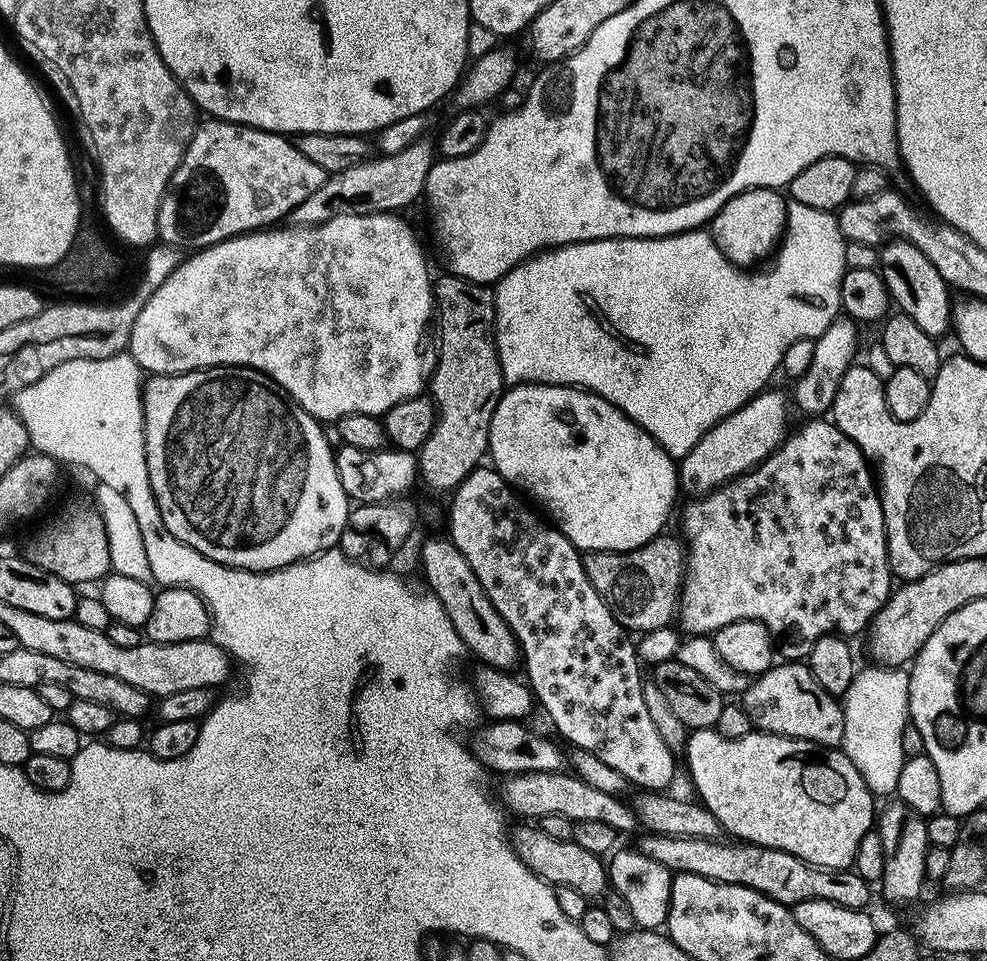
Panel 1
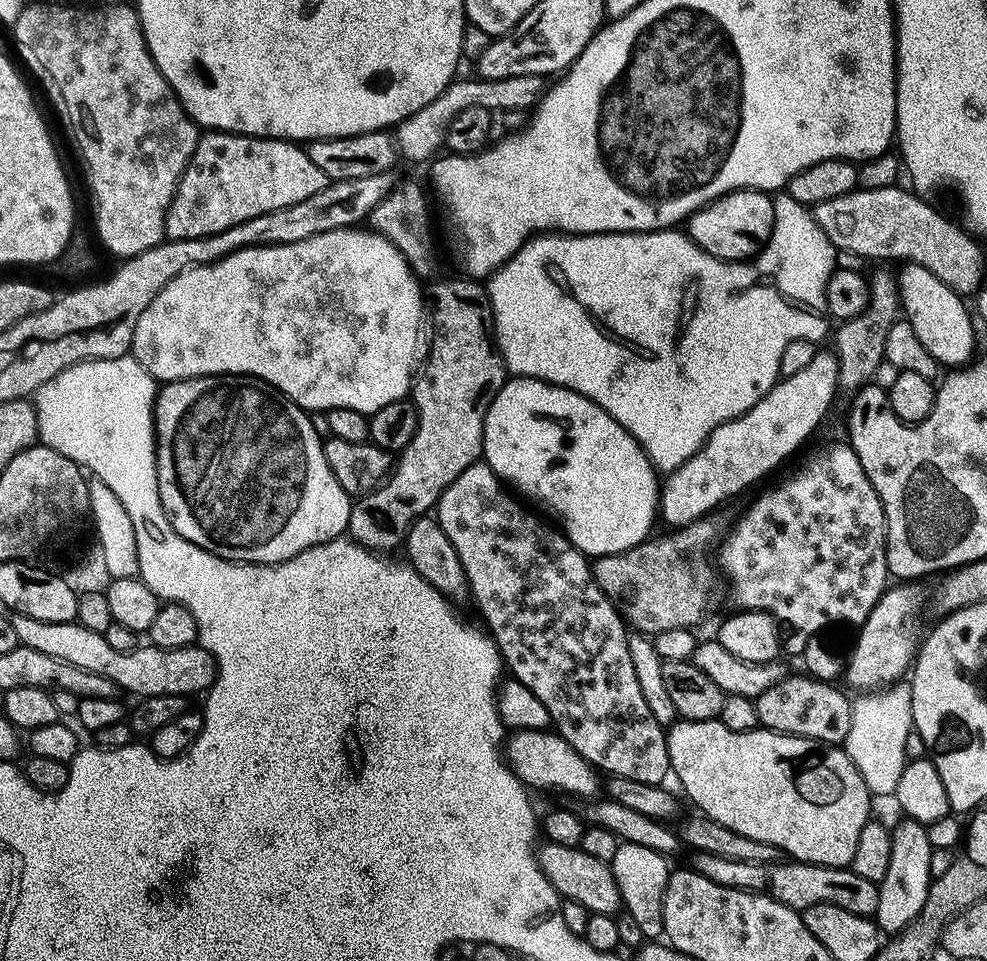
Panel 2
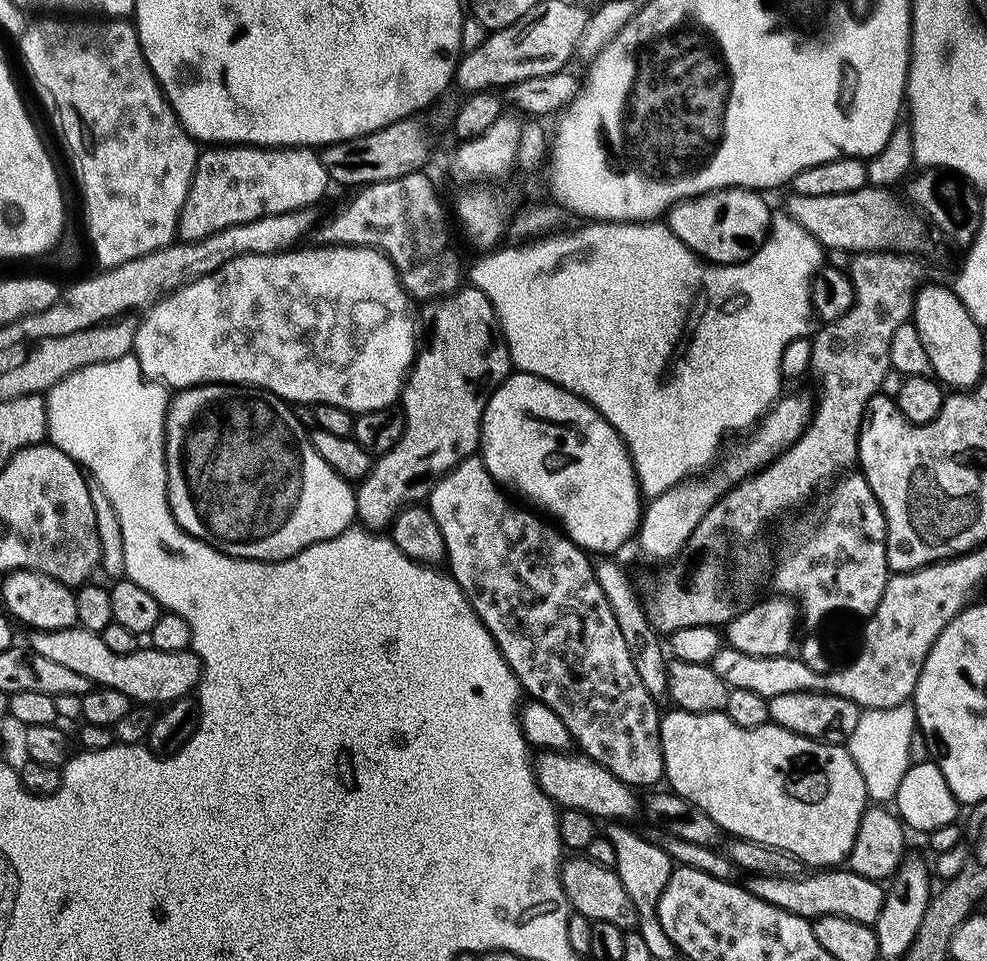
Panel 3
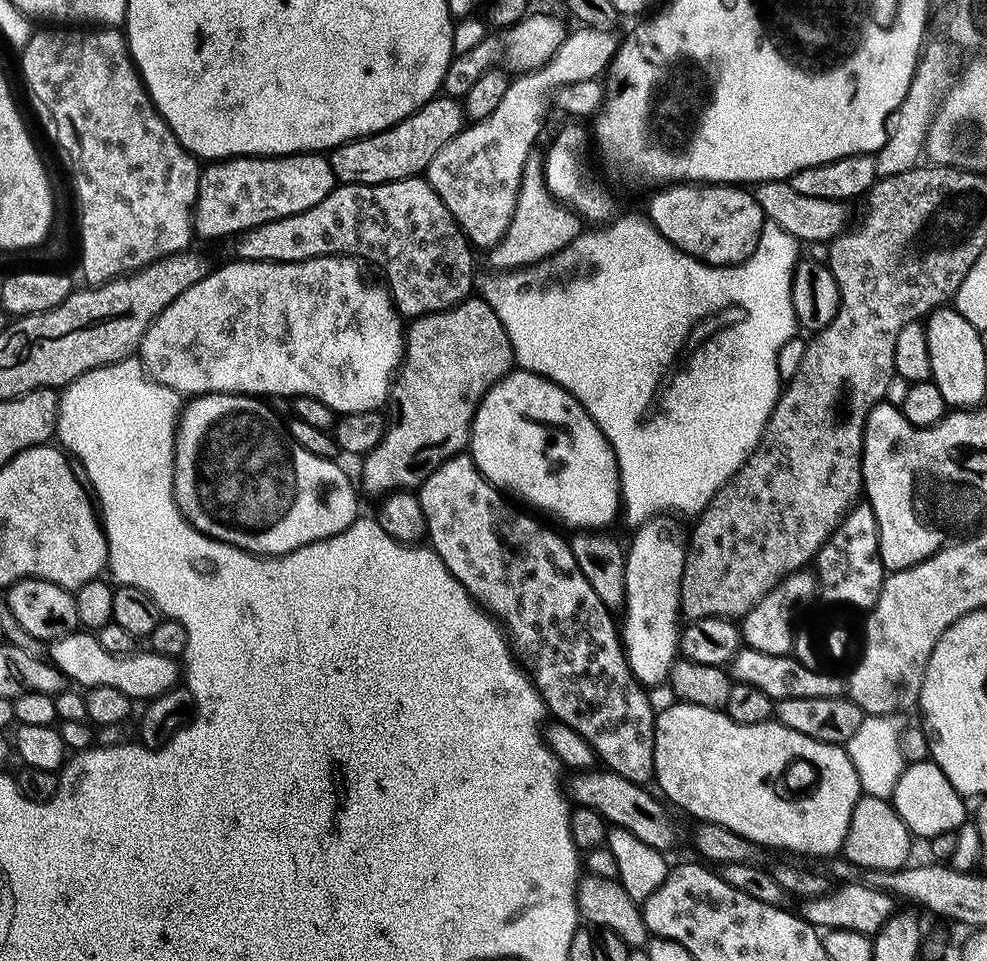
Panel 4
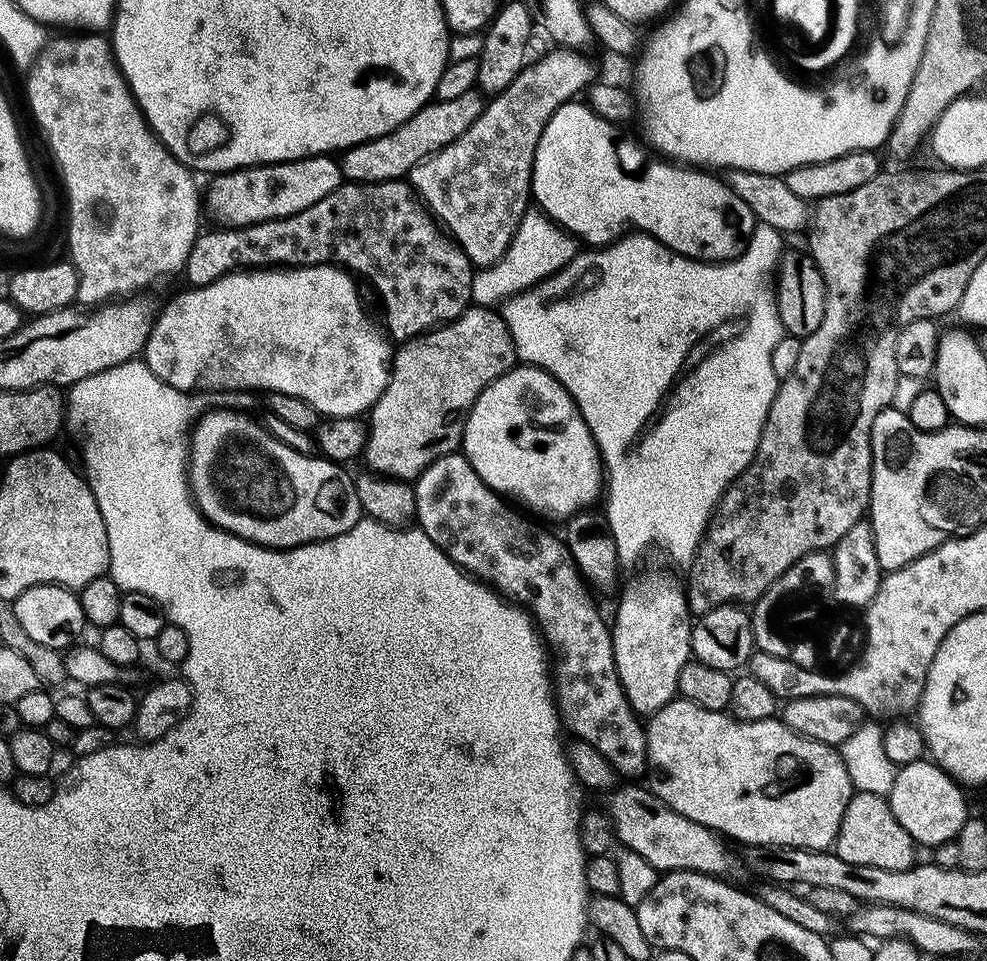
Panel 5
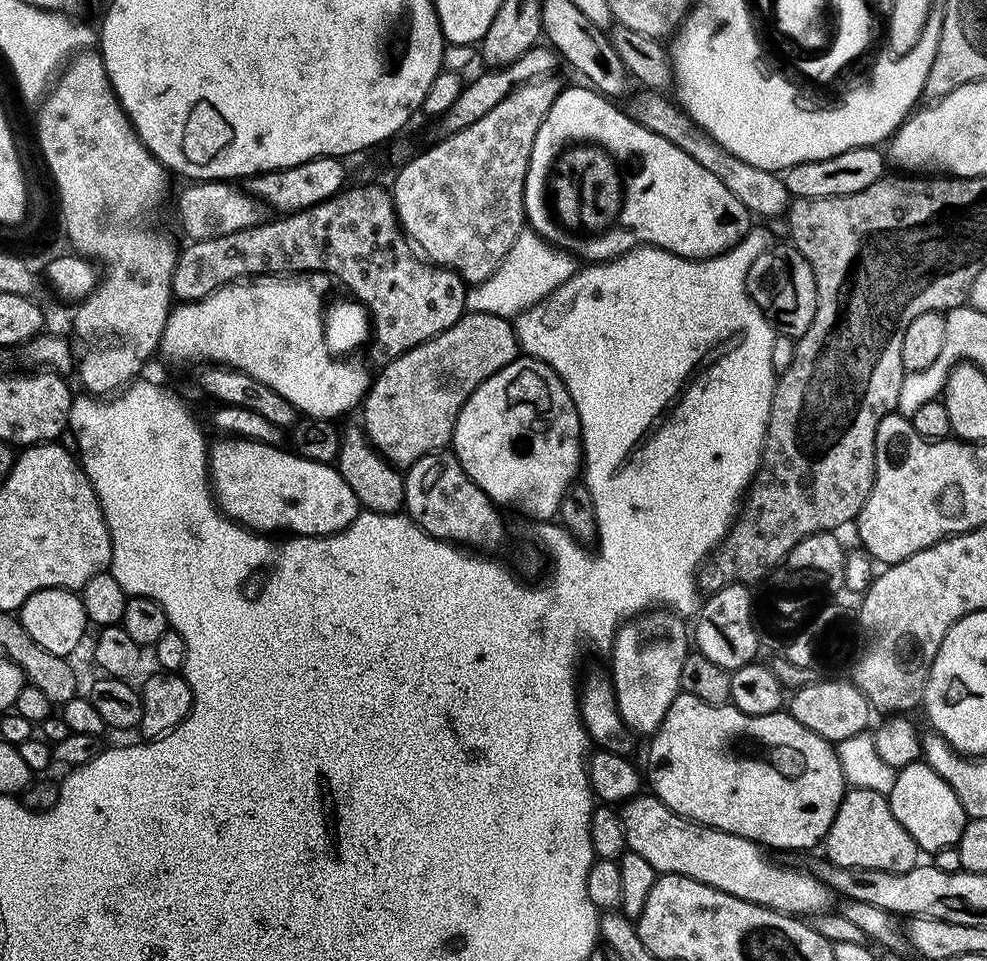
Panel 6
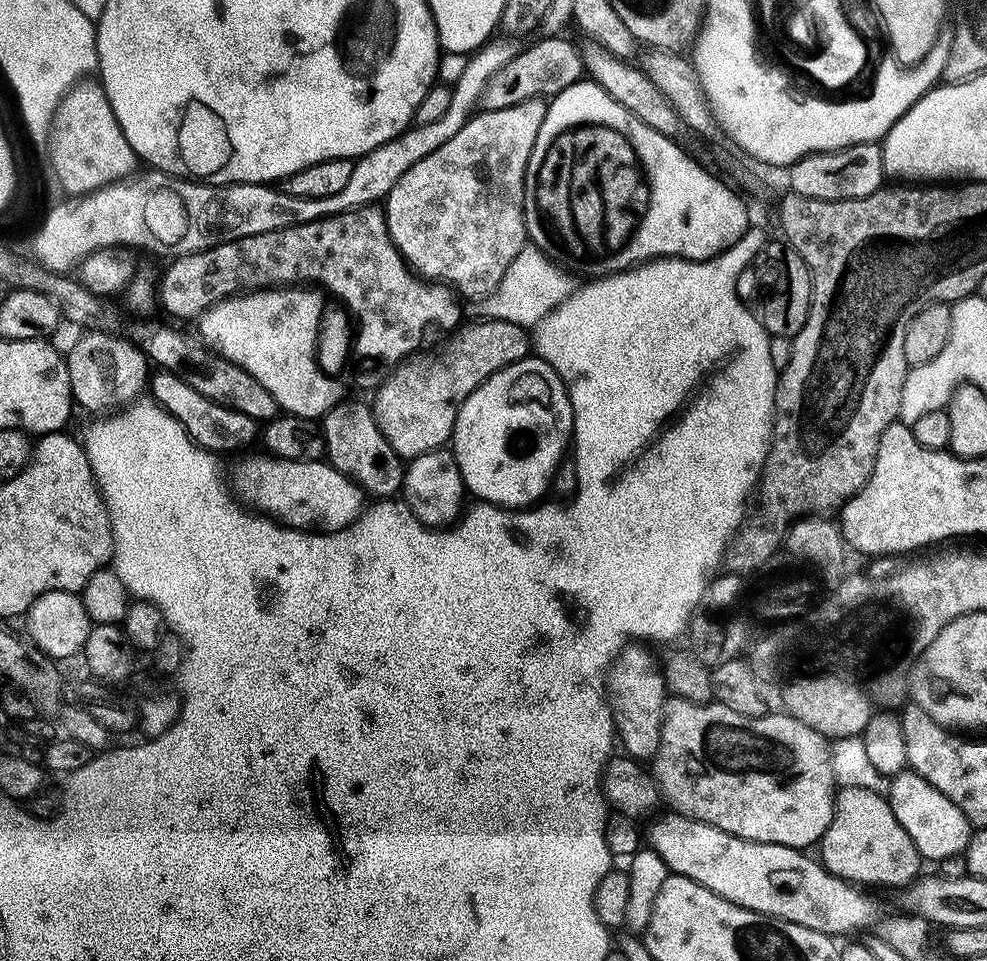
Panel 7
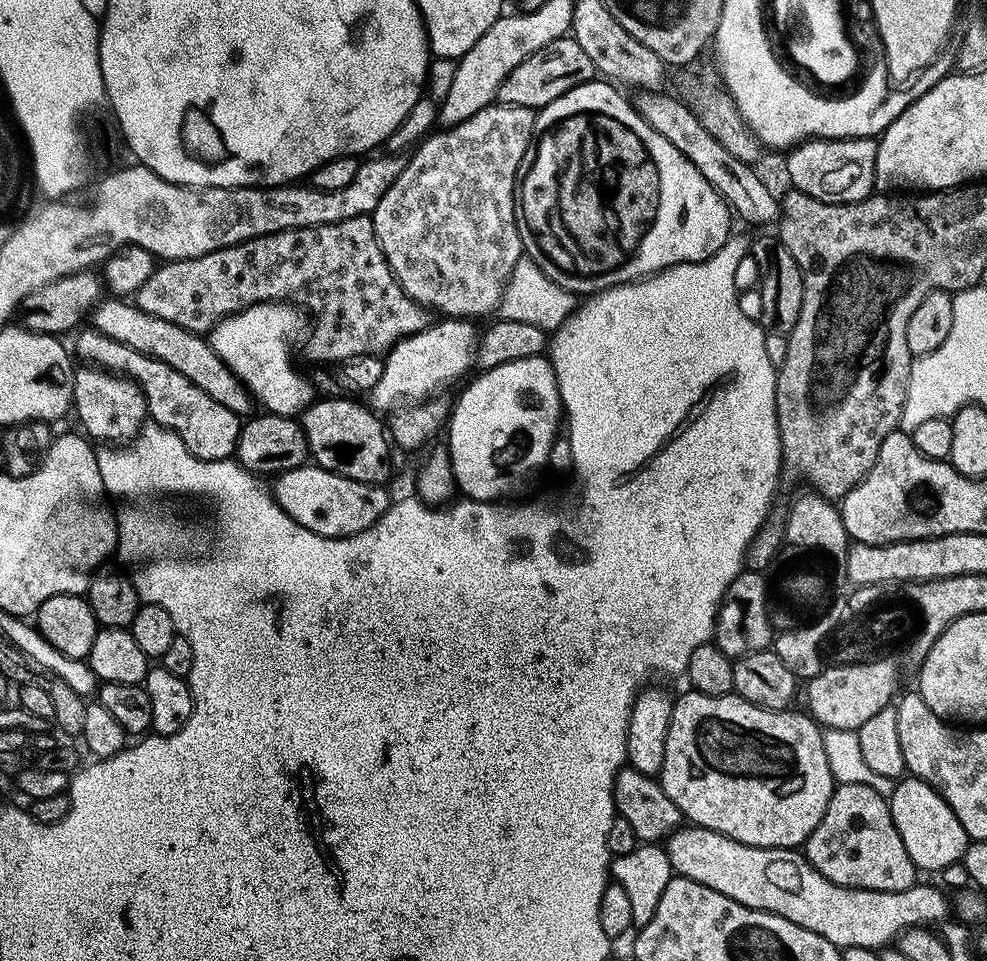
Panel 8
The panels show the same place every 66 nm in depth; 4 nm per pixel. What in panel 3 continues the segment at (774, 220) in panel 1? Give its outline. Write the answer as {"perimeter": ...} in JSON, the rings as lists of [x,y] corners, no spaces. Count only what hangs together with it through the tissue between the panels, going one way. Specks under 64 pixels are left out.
{"perimeter":[[[721,188],[705,196],[682,200],[667,213],[666,223],[672,233],[691,252],[712,266],[743,264],[768,239],[773,209],[759,191],[750,188]]]}

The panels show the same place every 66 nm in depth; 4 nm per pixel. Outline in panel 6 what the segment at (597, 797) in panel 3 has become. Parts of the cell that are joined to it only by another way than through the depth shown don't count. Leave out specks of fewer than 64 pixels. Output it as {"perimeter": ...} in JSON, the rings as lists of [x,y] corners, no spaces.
{"perimeter":[[[651,794],[633,796],[622,805],[619,813],[622,826],[626,826],[627,851],[646,858],[646,862],[650,862],[650,866],[657,874],[677,872],[686,878],[694,878],[698,882],[714,886],[726,894],[734,894],[734,898],[761,904],[763,908],[772,908],[775,912],[797,918],[809,918],[827,913],[833,907],[831,904],[832,900],[834,901],[834,893],[818,877],[812,875],[811,871],[799,872],[796,868],[783,868],[782,865],[767,860],[764,857],[765,849],[755,840],[747,840],[705,824],[698,824],[694,820],[687,820],[685,816],[679,816],[674,810],[667,808],[657,796]]]}

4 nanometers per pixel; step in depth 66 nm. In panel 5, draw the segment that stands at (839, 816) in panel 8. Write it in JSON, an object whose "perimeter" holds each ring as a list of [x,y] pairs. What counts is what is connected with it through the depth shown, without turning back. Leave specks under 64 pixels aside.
{"perimeter":[[[853,791],[842,814],[842,826],[836,835],[834,850],[845,862],[854,862],[854,866],[878,866],[878,870],[906,870],[918,860],[916,841],[902,830],[887,799],[869,792]]]}

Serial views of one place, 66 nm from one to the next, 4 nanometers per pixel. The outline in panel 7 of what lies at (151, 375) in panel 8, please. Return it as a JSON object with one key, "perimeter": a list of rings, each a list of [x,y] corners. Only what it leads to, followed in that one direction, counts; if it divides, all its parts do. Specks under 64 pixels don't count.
{"perimeter":[[[160,370],[151,377],[150,396],[155,403],[159,404],[161,408],[165,408],[184,427],[188,437],[199,448],[205,448],[207,452],[221,454],[220,452],[237,451],[236,453],[239,453],[241,450],[244,450],[239,450],[239,448],[246,447],[255,436],[257,439],[258,422],[254,418],[250,418],[246,414],[238,414],[238,410],[230,410],[226,406],[218,406],[218,402],[210,402],[210,398],[205,398],[203,394],[198,394],[198,390],[194,390],[194,386],[190,386],[181,376],[175,376],[172,372]]]}

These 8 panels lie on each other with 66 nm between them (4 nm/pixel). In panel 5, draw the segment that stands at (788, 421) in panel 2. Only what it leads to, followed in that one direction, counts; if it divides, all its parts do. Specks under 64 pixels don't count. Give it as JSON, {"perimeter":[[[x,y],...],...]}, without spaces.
{"perimeter":[[[652,570],[627,584],[610,631],[620,684],[638,714],[654,714],[675,699],[679,672],[692,656],[691,625],[692,612],[687,595],[672,575]]]}

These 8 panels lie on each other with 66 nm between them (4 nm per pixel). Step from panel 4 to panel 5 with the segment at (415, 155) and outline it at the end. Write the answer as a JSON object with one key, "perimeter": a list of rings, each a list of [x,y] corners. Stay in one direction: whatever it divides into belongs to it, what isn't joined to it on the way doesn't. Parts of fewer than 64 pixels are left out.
{"perimeter":[[[479,91],[458,94],[449,100],[433,99],[423,104],[406,122],[402,122],[393,132],[367,140],[353,148],[345,148],[339,157],[340,175],[354,184],[377,184],[387,180],[404,180],[414,166],[423,164],[435,152],[441,152],[450,142],[462,138],[470,126],[482,115],[486,100]]]}

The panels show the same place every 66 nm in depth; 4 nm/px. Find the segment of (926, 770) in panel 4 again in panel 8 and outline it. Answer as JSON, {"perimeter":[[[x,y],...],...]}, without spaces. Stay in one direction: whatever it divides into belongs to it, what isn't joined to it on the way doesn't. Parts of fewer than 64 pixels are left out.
{"perimeter":[[[908,774],[897,783],[890,803],[894,826],[898,826],[898,834],[902,834],[906,854],[910,854],[921,873],[939,874],[946,866],[961,863],[970,841],[966,830],[962,830],[962,822],[958,822],[954,810],[950,810],[946,798],[942,798],[937,788]]]}

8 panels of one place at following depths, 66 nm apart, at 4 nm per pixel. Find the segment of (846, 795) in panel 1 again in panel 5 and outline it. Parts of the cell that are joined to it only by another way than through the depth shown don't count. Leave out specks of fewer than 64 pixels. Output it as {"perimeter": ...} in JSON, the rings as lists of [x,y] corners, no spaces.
{"perimeter":[[[675,698],[668,704],[658,709],[647,721],[646,731],[648,733],[648,766],[646,769],[647,787],[666,806],[670,806],[678,814],[698,822],[702,826],[711,828],[713,832],[721,837],[733,836],[741,840],[741,845],[750,844],[777,844],[778,846],[790,846],[791,848],[819,848],[828,850],[835,845],[836,835],[842,826],[842,814],[850,802],[853,794],[850,774],[846,774],[844,759],[840,757],[839,751],[831,744],[823,744],[817,740],[811,740],[805,736],[799,736],[794,730],[790,730],[779,719],[759,720],[758,722],[746,722],[738,720],[727,711],[712,711],[694,701],[683,698]]]}

